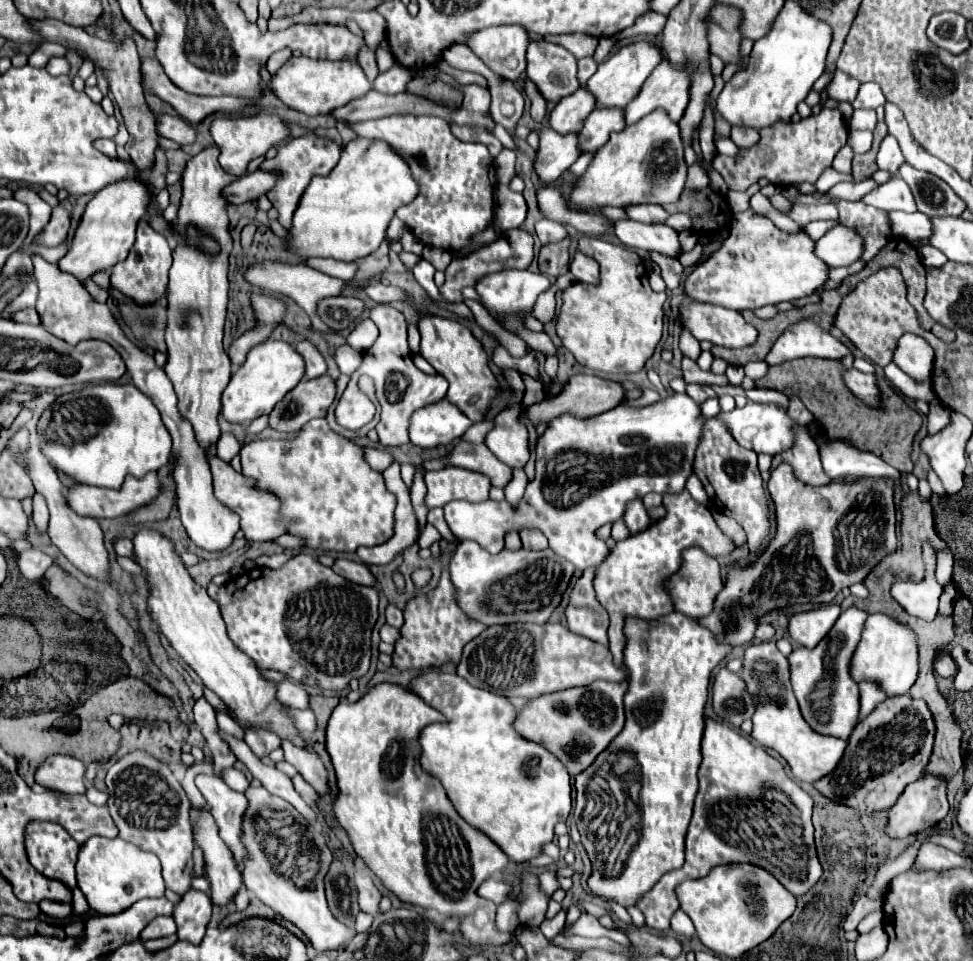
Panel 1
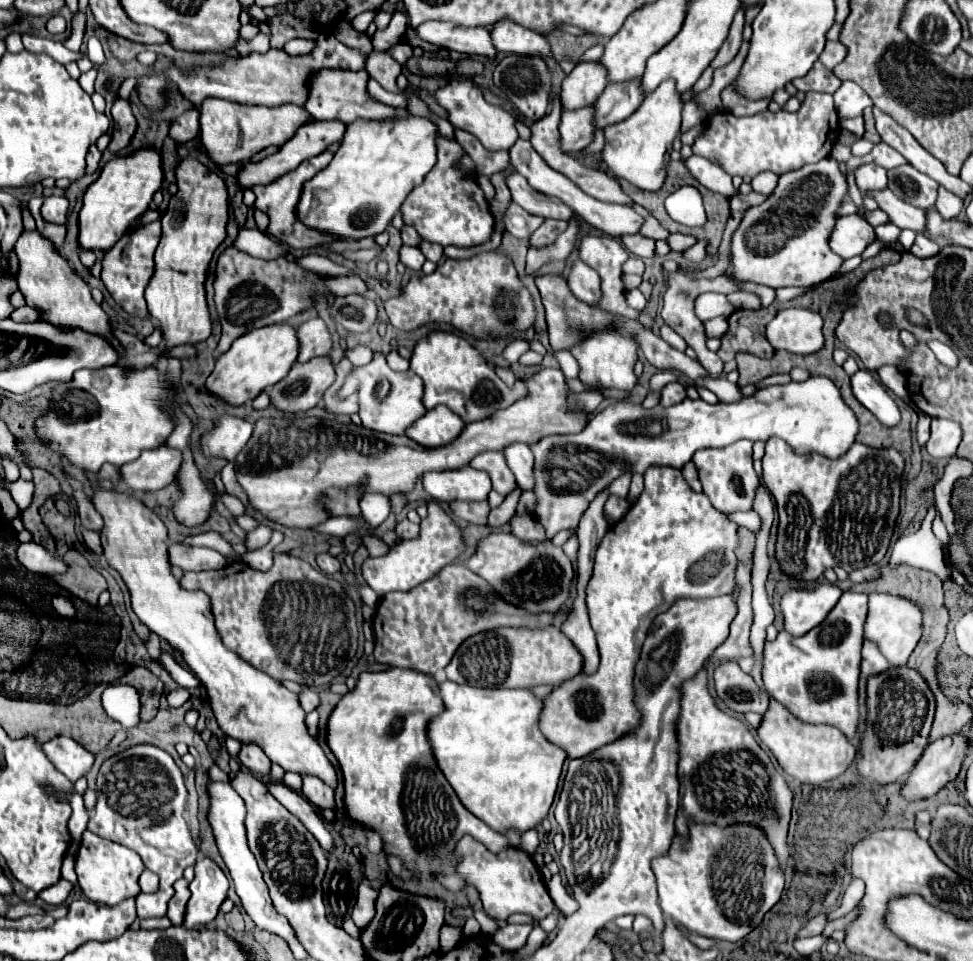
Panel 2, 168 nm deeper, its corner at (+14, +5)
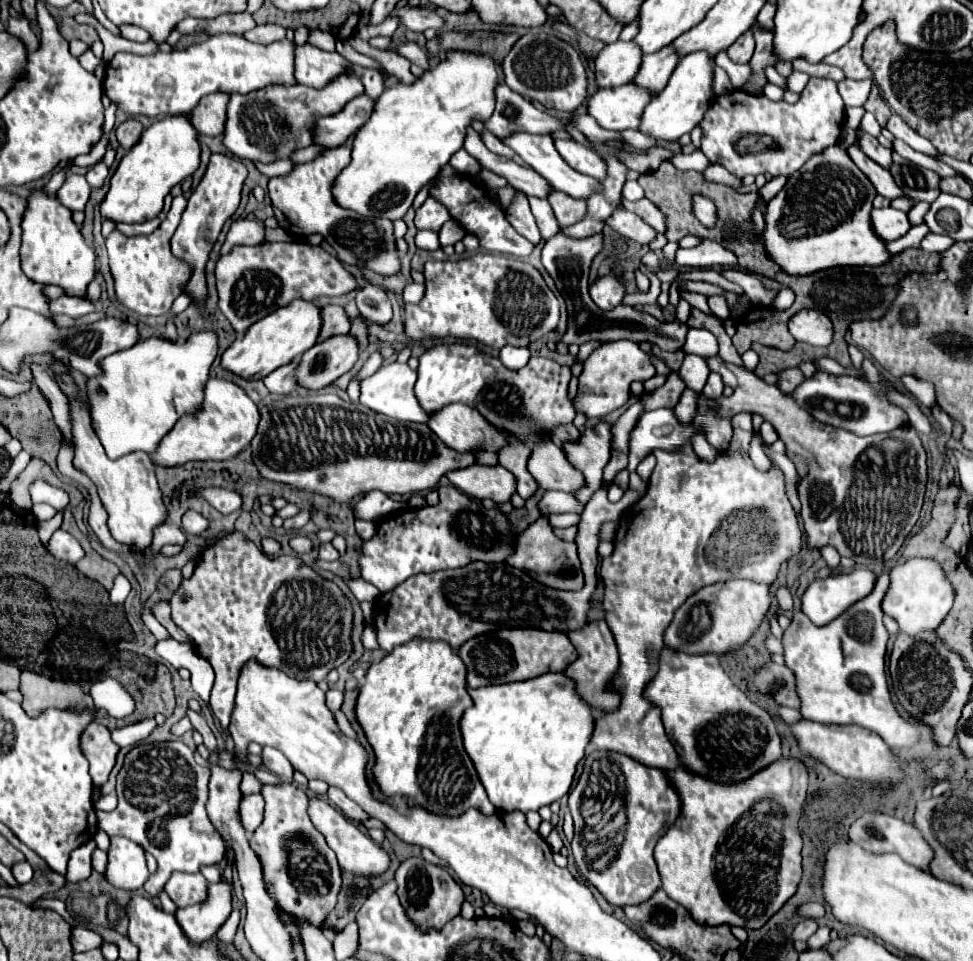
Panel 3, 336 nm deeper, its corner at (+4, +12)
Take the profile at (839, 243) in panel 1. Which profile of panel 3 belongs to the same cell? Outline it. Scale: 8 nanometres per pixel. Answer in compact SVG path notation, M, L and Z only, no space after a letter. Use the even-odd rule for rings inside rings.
M892 207L874 209L872 211L872 225L874 225L876 233L880 233L880 237L886 241L894 241L894 239L904 237L912 227L908 213L892 209Z

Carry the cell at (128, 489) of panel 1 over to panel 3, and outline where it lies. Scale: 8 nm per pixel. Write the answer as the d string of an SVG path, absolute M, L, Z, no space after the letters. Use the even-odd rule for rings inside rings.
M208 379L204 385L204 401L196 413L180 417L174 429L160 441L156 455L152 455L156 465L174 467L188 461L226 461L236 457L246 445L250 445L256 435L260 421L258 407L246 395L242 387L226 379Z

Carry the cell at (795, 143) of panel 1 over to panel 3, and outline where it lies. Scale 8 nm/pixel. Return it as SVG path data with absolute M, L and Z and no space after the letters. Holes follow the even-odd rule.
M816 77L810 79L808 87L802 91L800 99L794 105L788 105L786 101L770 101L766 95L750 93L746 93L746 99L740 101L740 93L742 91L732 91L730 95L726 93L716 97L712 109L706 111L704 121L700 123L700 151L704 151L710 163L720 163L734 177L756 177L760 173L770 173L772 177L788 177L796 173L814 153L838 143L844 111L834 81ZM744 135L770 135L774 139L774 147L762 147L758 151L752 151L748 147L746 151L746 141L740 139Z

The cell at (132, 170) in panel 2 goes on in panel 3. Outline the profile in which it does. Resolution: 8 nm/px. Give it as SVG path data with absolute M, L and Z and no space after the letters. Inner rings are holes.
M170 115L160 123L148 127L140 141L122 157L112 181L110 191L100 205L102 217L116 223L144 223L158 217L164 197L170 189L190 177L200 165L200 141L198 131L186 115Z

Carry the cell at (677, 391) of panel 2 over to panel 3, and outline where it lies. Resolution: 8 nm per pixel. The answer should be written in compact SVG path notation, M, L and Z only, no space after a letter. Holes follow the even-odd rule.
M678 373L668 375L666 383L658 389L654 389L652 393L642 393L640 403L644 405L644 411L652 411L652 409L660 409L660 407L674 407L682 395L682 391L686 389L684 381L680 379Z

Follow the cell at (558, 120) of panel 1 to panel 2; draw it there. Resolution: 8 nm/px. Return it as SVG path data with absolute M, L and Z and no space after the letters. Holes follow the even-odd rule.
M594 62L576 64L576 68L562 82L562 110L578 110L592 106L592 102L606 88L606 70Z

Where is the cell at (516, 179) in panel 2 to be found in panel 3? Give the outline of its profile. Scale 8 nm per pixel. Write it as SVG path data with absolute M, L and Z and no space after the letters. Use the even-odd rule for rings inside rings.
M468 129L466 141L464 141L464 149L488 171L494 171L498 175L502 175L512 187L516 187L518 191L530 195L530 197L548 197L548 181L544 177L540 177L534 169L526 169L522 165L516 165L514 161L508 161L500 155L494 155L486 149L486 145L482 143L480 133L476 133L474 129Z

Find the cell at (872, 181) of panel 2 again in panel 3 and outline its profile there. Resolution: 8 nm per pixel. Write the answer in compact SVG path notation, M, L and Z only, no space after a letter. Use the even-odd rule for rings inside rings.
M862 131L860 139L858 139L858 145L862 147L862 151L864 151L870 159L874 159L876 163L880 163L880 165L886 167L886 169L890 167L890 163L892 163L892 151L886 149L884 145L880 145L880 141L878 141L876 137L872 137L870 133Z

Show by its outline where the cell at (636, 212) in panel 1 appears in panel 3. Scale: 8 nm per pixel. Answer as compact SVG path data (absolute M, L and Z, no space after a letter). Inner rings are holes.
M554 139L554 145L560 157L564 157L564 161L568 161L568 165L572 165L572 169L576 169L578 173L584 173L596 179L606 177L606 163L602 161L602 157L590 151L588 147L584 147L582 143Z

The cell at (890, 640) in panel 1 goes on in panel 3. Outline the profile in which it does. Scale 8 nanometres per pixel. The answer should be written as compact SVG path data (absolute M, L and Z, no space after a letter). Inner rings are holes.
M912 557L904 561L902 565L896 565L890 571L890 579L892 579L890 589L882 601L882 609L886 615L898 621L902 633L916 635L926 629L936 629L954 605L952 583L948 581L944 569L940 569L938 561L924 559L924 557Z

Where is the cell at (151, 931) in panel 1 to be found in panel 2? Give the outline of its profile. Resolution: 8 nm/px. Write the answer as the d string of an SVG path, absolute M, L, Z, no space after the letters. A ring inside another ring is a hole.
M136 744L102 762L96 776L96 806L90 814L88 830L136 850L148 870L160 876L160 888L154 894L138 894L138 918L166 916L166 904L174 896L172 884L182 878L184 868L194 866L198 850L192 842L190 828L184 820L186 786L182 772L172 756L152 744Z

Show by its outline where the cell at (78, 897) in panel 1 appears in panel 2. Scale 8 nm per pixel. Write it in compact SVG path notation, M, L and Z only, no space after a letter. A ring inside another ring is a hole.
M64 856L62 862L62 878L68 880L72 886L76 886L76 874L74 874L74 856Z

